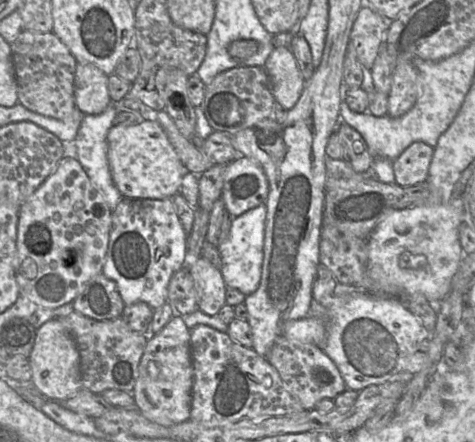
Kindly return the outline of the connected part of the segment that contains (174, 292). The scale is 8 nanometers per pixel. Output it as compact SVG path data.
M187 266L172 275L168 285L168 302L174 315L186 315L198 310L198 296Z

